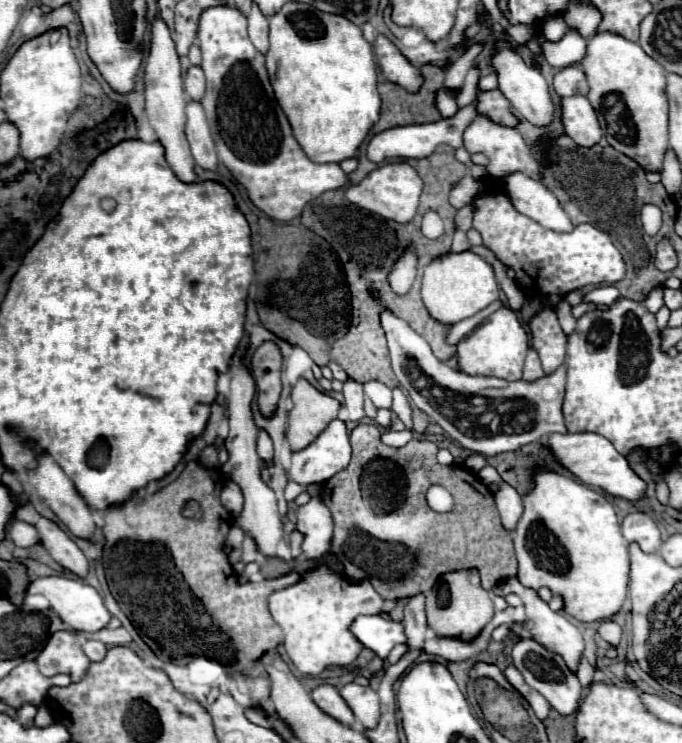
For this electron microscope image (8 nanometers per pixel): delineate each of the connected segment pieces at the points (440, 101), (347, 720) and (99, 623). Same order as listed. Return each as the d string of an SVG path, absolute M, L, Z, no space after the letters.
M451 94L437 96L437 110L441 112L443 118L451 118L455 114L455 96Z
M323 684L311 692L311 698L331 718L335 718L337 722L341 722L345 726L353 726L355 716L351 712L351 708L345 704L345 700L339 696L337 688L333 688L331 684Z
M45 576L45 578L37 578L29 584L27 588L29 594L43 594L51 608L57 612L57 616L61 616L63 624L69 630L83 630L83 632L97 632L101 628L107 626L109 622L109 612L99 596L99 592L95 588L91 588L89 584L85 584L79 578L65 578L65 576Z

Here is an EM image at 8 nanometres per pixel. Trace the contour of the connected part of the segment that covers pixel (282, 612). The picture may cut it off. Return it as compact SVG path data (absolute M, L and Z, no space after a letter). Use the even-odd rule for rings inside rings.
M313 570L295 586L279 590L269 598L269 610L285 632L285 652L303 674L317 676L329 666L347 666L361 652L361 644L351 636L349 626L359 614L381 614L383 598L369 580L349 582L331 570Z

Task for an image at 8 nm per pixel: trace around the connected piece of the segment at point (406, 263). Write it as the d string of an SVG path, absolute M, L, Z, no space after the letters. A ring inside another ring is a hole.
M413 246L405 248L405 252L397 258L397 264L393 264L387 280L395 294L407 294L413 286L413 280L417 276L417 252Z

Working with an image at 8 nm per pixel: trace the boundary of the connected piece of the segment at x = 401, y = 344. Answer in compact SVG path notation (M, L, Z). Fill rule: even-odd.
M387 308L381 312L381 328L387 336L391 366L399 384L407 390L413 404L463 448L477 454L495 456L517 450L553 432L567 432L561 414L565 394L565 366L559 366L553 374L547 374L535 382L507 382L499 378L467 376L437 360L429 344L405 320L397 318ZM441 382L447 384L441 386Z

